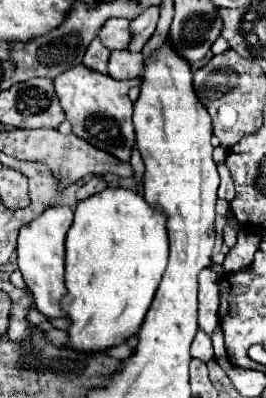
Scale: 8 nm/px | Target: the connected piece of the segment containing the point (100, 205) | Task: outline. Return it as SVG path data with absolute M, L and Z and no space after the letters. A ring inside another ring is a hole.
M105 188L103 192L97 192L85 200L81 200L75 208L75 220L73 220L73 226L71 230L67 232L67 242L65 242L65 250L67 250L67 262L65 262L65 284L67 284L67 296L61 300L61 308L67 312L67 318L71 320L71 328L67 330L69 336L71 336L71 344L75 350L87 350L87 352L93 352L93 350L105 350L109 346L119 346L125 338L137 334L147 310L149 310L149 304L155 296L155 290L161 282L161 276L165 272L165 266L167 266L167 256L169 256L169 244L167 244L167 216L163 210L155 208L153 204L149 204L143 194L135 192L135 190L127 190L127 188Z

